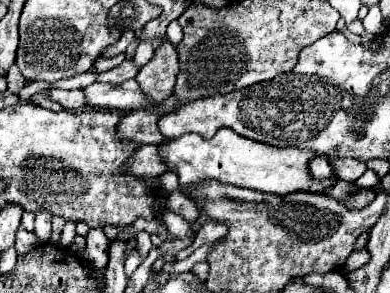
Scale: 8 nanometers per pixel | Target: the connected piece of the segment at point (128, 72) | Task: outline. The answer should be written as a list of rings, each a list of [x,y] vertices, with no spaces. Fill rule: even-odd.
[[[127,58],[127,60],[125,60],[121,66],[117,66],[117,68],[109,70],[109,72],[97,74],[97,80],[99,80],[99,82],[121,84],[121,82],[125,82],[125,80],[129,80],[129,78],[135,78],[139,70],[141,70],[141,68],[139,68],[139,66],[133,62],[133,58]]]

